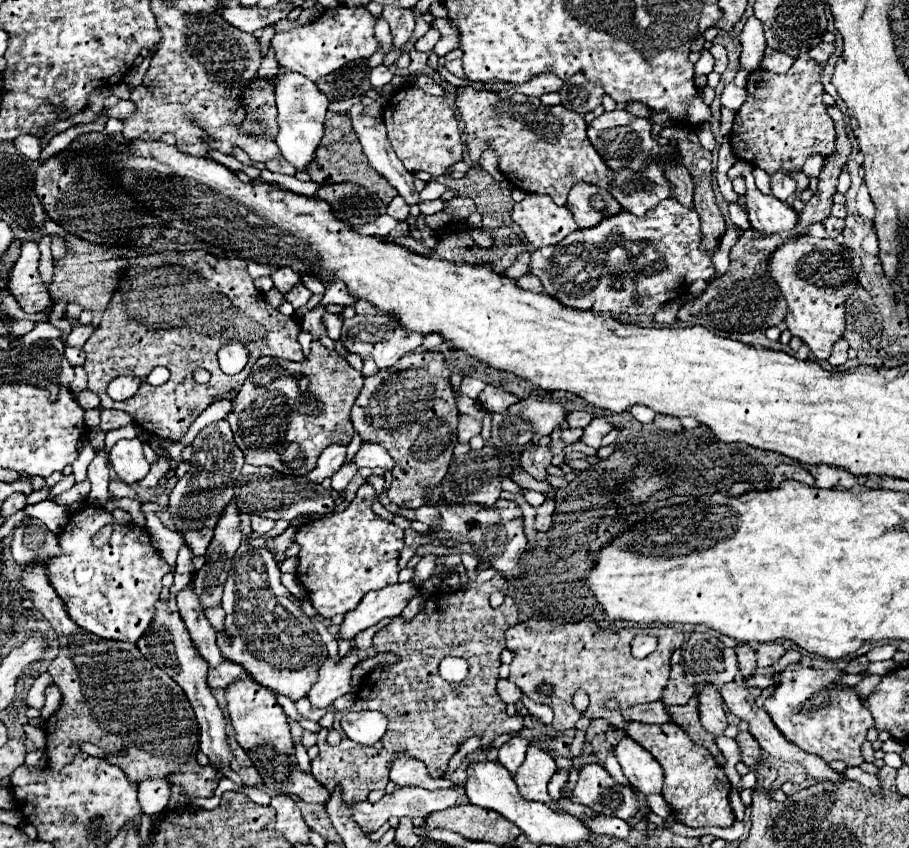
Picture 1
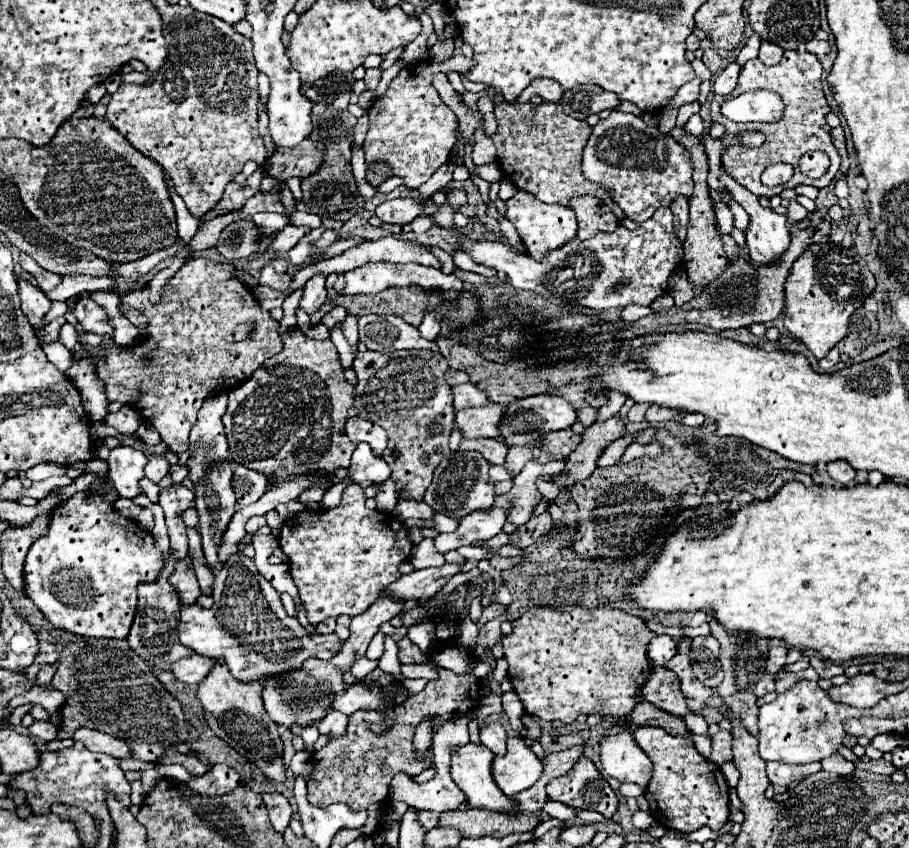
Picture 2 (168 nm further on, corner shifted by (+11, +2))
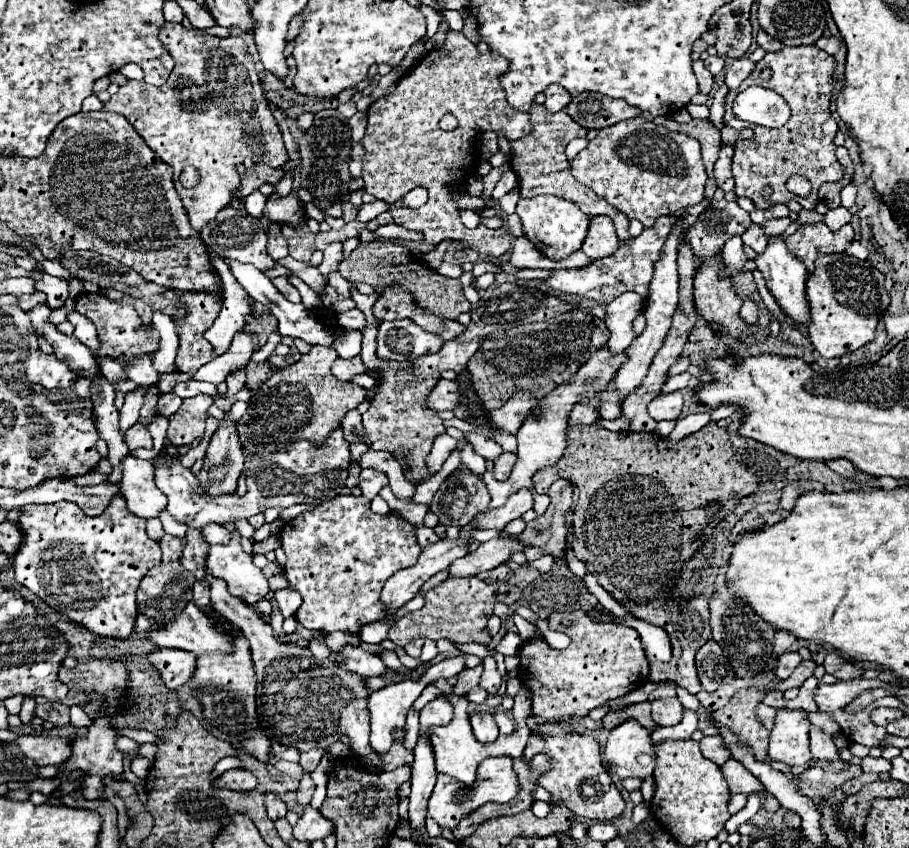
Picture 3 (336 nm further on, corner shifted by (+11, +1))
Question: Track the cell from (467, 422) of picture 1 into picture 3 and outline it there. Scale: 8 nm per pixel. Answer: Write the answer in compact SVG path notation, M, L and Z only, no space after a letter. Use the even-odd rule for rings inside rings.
M515 393L503 407L489 411L489 423L501 431L507 433L517 433L521 423L525 421L527 413L533 409L533 399L531 395L525 393Z

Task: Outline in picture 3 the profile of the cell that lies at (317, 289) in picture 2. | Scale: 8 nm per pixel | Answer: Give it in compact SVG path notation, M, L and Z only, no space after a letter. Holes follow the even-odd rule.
M331 243L325 251L323 251L323 261L319 265L319 271L321 275L327 279L329 273L333 269L337 269L337 265L343 261L343 255L341 255L341 243Z

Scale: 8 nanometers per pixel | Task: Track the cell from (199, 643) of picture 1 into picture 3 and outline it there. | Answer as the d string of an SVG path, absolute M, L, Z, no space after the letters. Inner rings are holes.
M189 529L187 531L187 545L183 549L183 555L181 555L181 565L195 575L195 579L203 579L205 577L205 571L203 571L203 565L205 565L205 555L209 551L209 545L207 541L203 539L201 531L199 529Z

